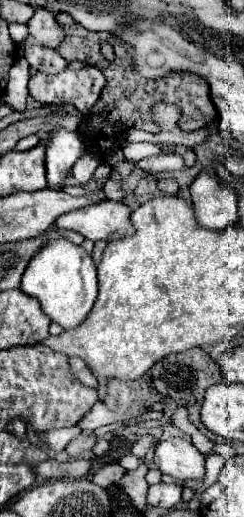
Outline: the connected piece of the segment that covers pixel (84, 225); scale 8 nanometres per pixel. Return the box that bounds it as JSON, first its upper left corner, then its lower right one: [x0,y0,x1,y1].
[55,201,135,241]

